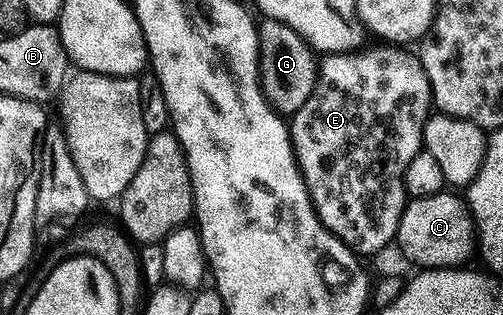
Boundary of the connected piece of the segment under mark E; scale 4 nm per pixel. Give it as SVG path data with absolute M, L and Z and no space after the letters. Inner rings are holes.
M400 44L376 45L380 46L372 46L369 50L352 48L339 54L323 55L318 62L316 86L313 87L312 94L306 100L306 104L302 104L302 108L298 108L298 112L291 115L290 118L292 151L296 153L296 164L300 168L300 175L304 177L304 183L308 186L308 194L312 197L312 206L320 217L320 223L360 256L365 256L364 254L379 255L396 237L398 224L402 220L402 212L409 201L408 189L404 186L404 173L410 168L410 162L414 160L414 156L418 156L418 152L424 145L424 125L427 124L430 111L434 106L430 80L426 76L419 57L413 51L412 54L408 51L411 49Z

